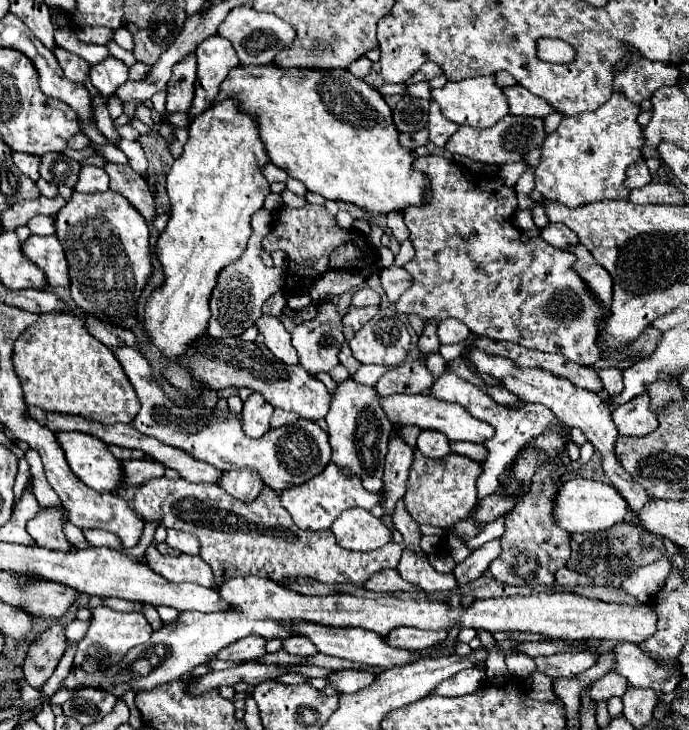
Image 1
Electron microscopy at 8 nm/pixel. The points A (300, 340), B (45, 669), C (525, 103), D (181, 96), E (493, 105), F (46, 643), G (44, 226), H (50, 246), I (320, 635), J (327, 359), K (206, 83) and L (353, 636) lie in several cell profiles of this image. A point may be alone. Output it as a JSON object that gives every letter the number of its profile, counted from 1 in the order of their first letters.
{"A":1,"B":2,"C":3,"D":4,"E":5,"F":2,"G":6,"H":7,"I":8,"J":1,"K":9,"L":8}

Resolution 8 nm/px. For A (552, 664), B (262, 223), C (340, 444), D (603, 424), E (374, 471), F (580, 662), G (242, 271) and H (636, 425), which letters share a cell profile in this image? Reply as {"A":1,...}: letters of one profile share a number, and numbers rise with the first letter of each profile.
{"A":1,"B":2,"C":3,"D":4,"E":3,"F":1,"G":2,"H":5}

